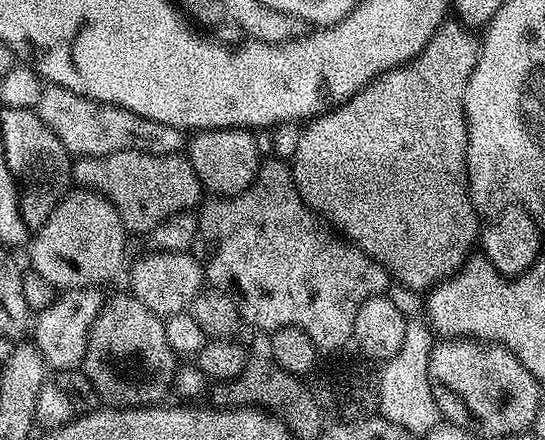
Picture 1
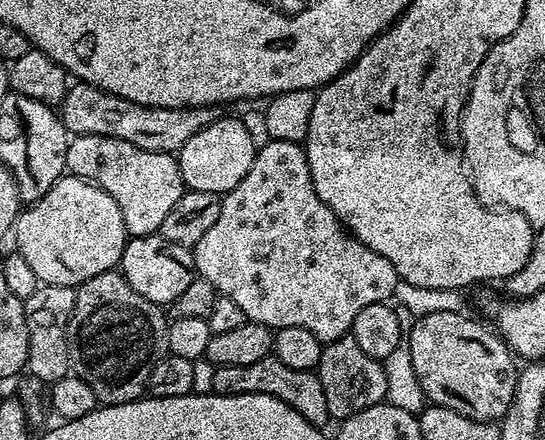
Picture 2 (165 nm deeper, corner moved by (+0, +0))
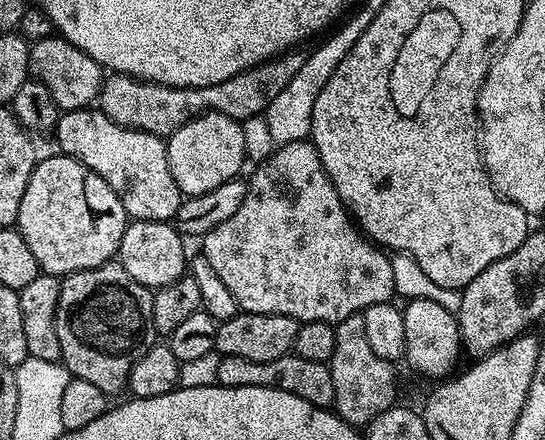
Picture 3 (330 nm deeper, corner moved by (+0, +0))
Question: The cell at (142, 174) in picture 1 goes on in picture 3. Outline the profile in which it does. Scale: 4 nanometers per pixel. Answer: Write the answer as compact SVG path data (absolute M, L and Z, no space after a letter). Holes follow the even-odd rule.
M96 106L79 108L73 112L60 112L54 129L55 136L56 144L60 147L57 149L63 155L74 158L82 162L82 166L94 170L94 174L98 174L98 178L102 178L102 182L106 182L106 186L110 186L110 190L118 194L118 202L122 202L129 218L175 221L182 194L178 190L178 182L174 182L174 174L170 174L168 146L161 137L126 126L118 126L118 122L110 122L110 118L106 118L106 114L102 114Z

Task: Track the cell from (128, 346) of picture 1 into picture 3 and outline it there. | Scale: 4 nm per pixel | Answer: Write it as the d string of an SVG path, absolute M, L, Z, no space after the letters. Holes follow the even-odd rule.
M118 262L78 270L60 282L56 329L60 360L77 380L91 382L109 398L128 386L130 370L157 343L152 321L152 292L143 288Z

